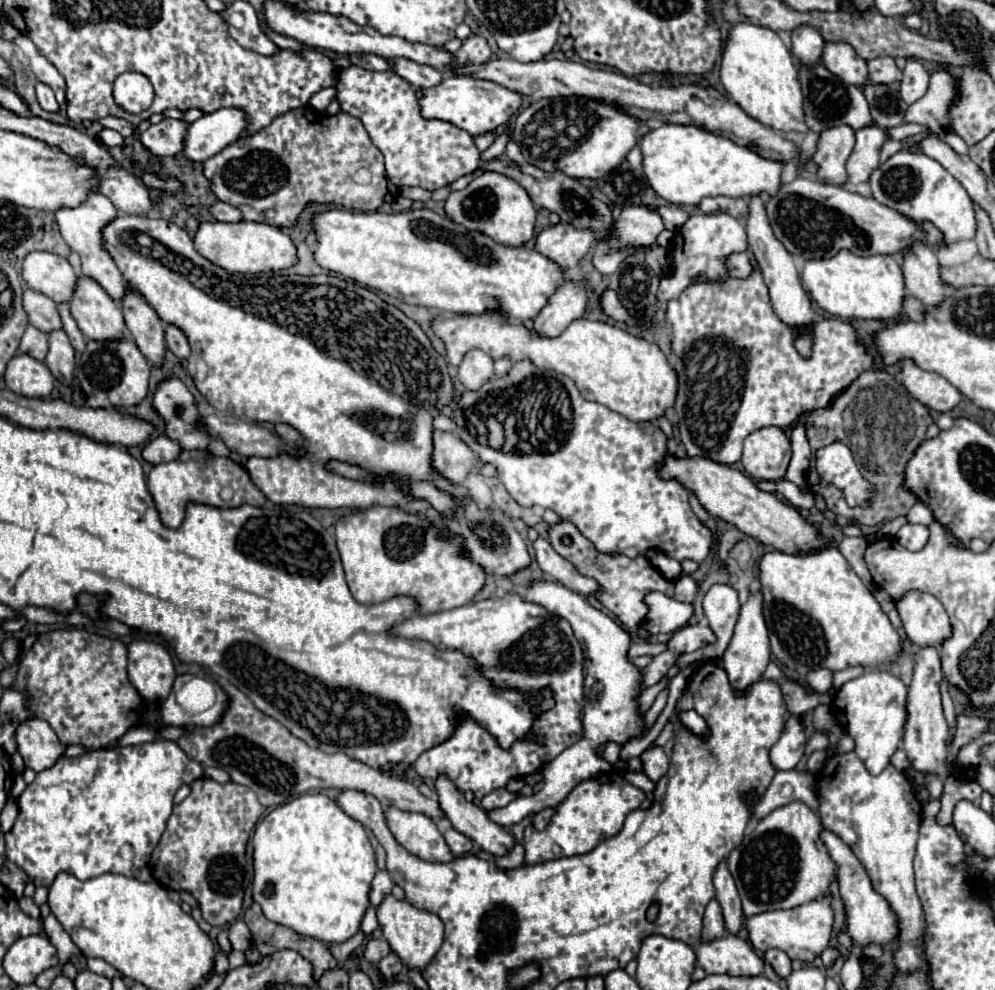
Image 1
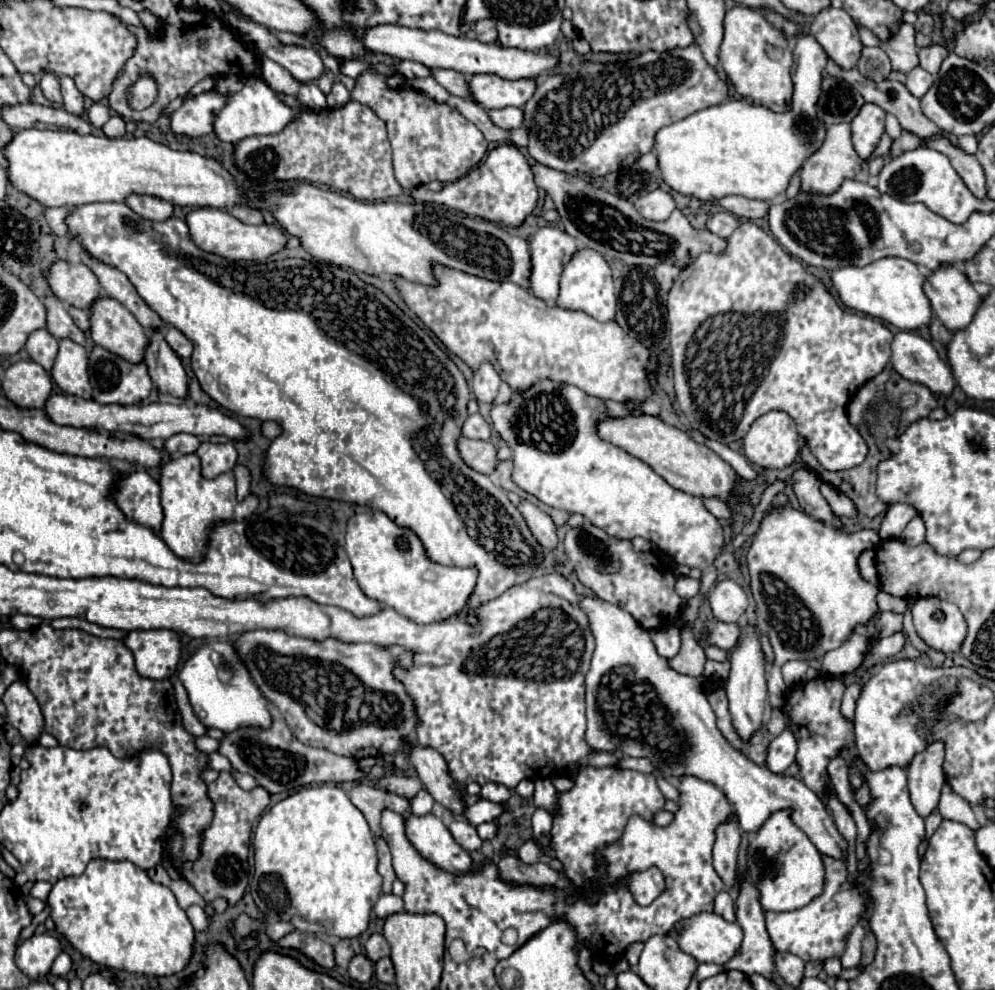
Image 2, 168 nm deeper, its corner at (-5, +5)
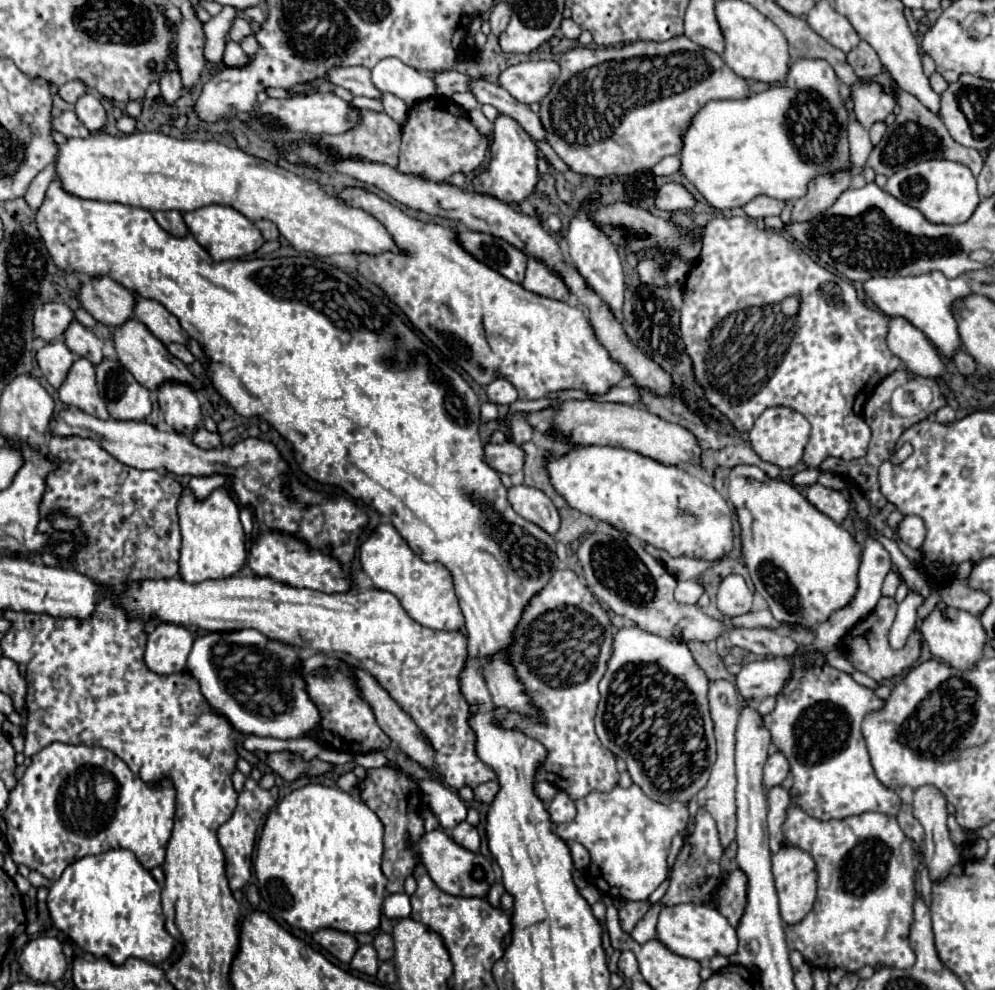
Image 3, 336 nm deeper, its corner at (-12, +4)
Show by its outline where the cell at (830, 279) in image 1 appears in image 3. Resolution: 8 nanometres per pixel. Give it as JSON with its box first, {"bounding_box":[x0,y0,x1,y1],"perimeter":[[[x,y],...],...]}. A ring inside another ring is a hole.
{"bounding_box":[862,273,972,357],"perimeter":[[[922,273],[922,275],[908,275],[908,277],[872,277],[862,283],[864,295],[888,317],[904,317],[916,329],[920,329],[936,349],[952,357],[960,347],[960,337],[956,331],[956,319],[952,315],[952,303],[972,293],[970,285],[956,277],[946,279],[942,273]]]}

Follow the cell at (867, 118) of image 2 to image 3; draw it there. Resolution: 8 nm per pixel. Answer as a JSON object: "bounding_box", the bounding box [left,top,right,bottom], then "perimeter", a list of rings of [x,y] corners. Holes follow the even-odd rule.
{"bounding_box":[852,81,896,129],"perimeter":[[[862,81],[860,85],[852,85],[852,93],[854,113],[864,129],[870,129],[874,123],[884,121],[886,115],[890,115],[896,107],[894,97],[886,95],[874,81]]]}

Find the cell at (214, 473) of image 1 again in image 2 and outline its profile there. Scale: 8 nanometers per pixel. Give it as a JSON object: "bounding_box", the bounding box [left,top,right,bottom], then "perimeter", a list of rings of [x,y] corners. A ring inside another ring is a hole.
{"bounding_box":[161,454,257,562],"perimeter":[[[195,454],[177,456],[161,466],[161,504],[163,504],[163,528],[161,538],[173,550],[175,556],[201,562],[205,558],[205,548],[209,548],[209,532],[215,524],[225,520],[245,520],[257,508],[257,498],[247,496],[241,504],[235,498],[235,474],[223,472],[215,480],[205,480],[201,476],[201,464]]]}

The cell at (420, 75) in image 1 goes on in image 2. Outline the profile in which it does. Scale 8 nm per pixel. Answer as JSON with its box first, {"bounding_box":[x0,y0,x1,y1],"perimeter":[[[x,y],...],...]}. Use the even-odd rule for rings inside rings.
{"bounding_box":[433,70,469,98],"perimeter":[[[433,70],[435,80],[453,96],[469,98],[469,78],[457,70]]]}

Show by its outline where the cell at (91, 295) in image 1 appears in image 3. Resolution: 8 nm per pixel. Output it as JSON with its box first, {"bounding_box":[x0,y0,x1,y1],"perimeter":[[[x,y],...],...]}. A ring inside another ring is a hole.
{"bounding_box":[112,319,200,391],"perimeter":[[[128,319],[126,323],[122,323],[120,327],[114,329],[112,341],[114,341],[114,347],[116,347],[116,353],[118,353],[120,363],[136,377],[136,381],[140,381],[150,391],[158,389],[160,383],[164,383],[168,379],[174,379],[174,381],[180,381],[180,383],[190,383],[194,387],[200,387],[200,381],[190,373],[190,369],[180,359],[176,359],[166,349],[166,345],[146,329],[144,323],[136,321],[136,319]]]}

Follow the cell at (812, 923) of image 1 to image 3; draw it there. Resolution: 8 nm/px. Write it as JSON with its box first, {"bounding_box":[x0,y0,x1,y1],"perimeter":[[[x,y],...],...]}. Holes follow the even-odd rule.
{"bounding_box":[782,807,920,971],"perimeter":[[[796,807],[796,809],[792,809],[792,813],[788,813],[788,821],[784,823],[782,831],[784,831],[784,841],[788,845],[798,845],[800,849],[812,853],[812,857],[816,859],[816,869],[818,869],[818,897],[816,897],[816,907],[800,923],[784,925],[788,949],[790,951],[800,951],[810,965],[814,965],[814,967],[826,967],[826,969],[842,967],[844,971],[858,971],[864,965],[872,965],[872,967],[876,967],[876,965],[892,965],[896,969],[908,969],[908,967],[912,967],[914,953],[912,953],[912,949],[908,945],[908,929],[910,929],[910,923],[912,923],[912,901],[916,897],[914,879],[916,879],[918,865],[920,865],[920,857],[912,849],[912,841],[908,841],[908,837],[898,827],[896,817],[890,817],[890,815],[884,815],[884,813],[862,813],[862,815],[846,817],[846,819],[840,819],[840,821],[826,821],[824,823],[824,821],[814,819],[808,813],[804,813],[800,807]]]}

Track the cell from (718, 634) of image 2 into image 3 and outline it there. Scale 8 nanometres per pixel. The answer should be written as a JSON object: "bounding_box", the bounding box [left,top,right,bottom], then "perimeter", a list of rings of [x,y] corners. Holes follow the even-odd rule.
{"bounding_box":[728,627,798,657],"perimeter":[[[734,627],[728,631],[728,641],[734,647],[742,647],[758,657],[774,655],[774,657],[790,657],[798,645],[790,637],[782,637],[772,629],[746,629],[746,627]]]}

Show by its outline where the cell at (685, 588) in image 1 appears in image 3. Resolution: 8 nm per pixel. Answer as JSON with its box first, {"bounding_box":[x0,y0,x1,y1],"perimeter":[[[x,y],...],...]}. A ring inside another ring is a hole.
{"bounding_box":[676,579,704,603],"perimeter":[[[690,579],[690,581],[678,581],[676,599],[680,603],[698,603],[698,599],[702,597],[702,593],[704,593],[704,587],[700,583],[696,583],[694,579]]]}

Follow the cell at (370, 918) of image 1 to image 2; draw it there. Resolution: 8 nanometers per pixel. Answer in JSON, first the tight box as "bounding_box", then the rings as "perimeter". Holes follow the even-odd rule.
{"bounding_box":[373,894,404,918],"perimeter":[[[383,894],[377,902],[375,902],[375,908],[373,912],[379,916],[379,918],[387,918],[391,914],[397,914],[404,909],[404,902],[401,897],[395,894]]]}

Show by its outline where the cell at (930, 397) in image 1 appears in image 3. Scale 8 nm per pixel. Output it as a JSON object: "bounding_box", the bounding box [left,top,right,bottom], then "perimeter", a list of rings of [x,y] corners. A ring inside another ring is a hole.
{"bounding_box":[888,317,946,379],"perimeter":[[[902,317],[890,319],[888,349],[918,377],[940,379],[946,375],[946,365],[936,347],[926,339],[922,331],[912,327]]]}

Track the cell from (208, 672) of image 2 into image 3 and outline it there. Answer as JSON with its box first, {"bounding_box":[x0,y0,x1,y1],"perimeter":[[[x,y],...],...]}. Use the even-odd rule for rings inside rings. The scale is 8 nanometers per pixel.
{"bounding_box":[186,629,320,739],"perimeter":[[[244,629],[198,637],[186,669],[196,677],[210,709],[216,715],[224,715],[238,733],[296,739],[304,737],[304,733],[312,731],[316,721],[320,721],[316,705],[312,705],[304,693],[300,673],[296,673],[298,661],[300,657],[290,645],[268,641],[268,637],[256,633],[256,629]]]}

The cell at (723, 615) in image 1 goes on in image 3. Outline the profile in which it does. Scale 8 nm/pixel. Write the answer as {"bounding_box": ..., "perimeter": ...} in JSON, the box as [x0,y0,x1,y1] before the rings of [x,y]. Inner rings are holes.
{"bounding_box":[716,575,752,629],"perimeter":[[[728,575],[720,583],[716,599],[717,608],[722,611],[729,629],[734,629],[731,624],[733,617],[746,615],[752,609],[752,593],[740,575]]]}

